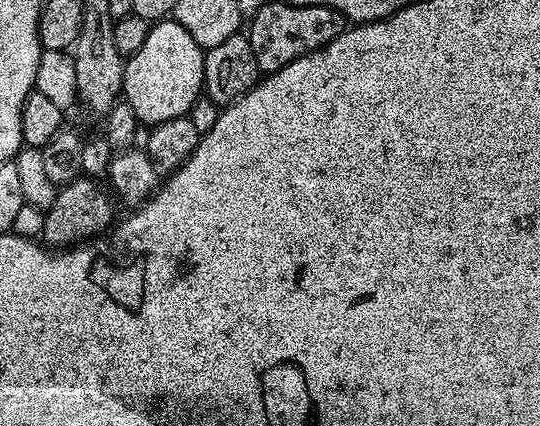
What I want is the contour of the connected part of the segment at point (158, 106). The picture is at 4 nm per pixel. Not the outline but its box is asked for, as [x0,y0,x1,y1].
[121,20,205,128]

